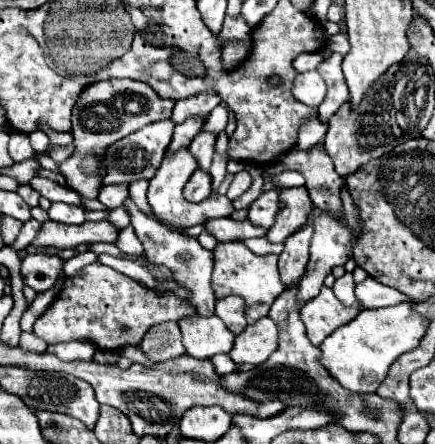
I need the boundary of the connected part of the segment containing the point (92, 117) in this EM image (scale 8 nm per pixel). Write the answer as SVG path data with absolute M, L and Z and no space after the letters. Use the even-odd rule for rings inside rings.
M104 80L90 84L78 98L72 112L72 136L74 136L74 154L62 162L58 168L66 178L66 184L84 198L96 198L102 188L102 164L96 162L104 150L118 142L120 138L156 122L172 116L174 102L160 98L156 90L138 80Z

